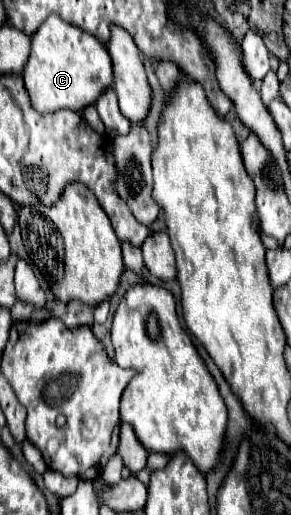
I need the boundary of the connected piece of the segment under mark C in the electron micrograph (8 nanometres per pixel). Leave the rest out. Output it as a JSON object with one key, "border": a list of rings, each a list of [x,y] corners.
{"border":[[[49,16],[31,36],[31,56],[23,70],[23,80],[35,110],[53,112],[67,108],[81,112],[97,102],[103,90],[113,86],[111,58],[107,48],[95,36],[63,22],[59,16]]]}

